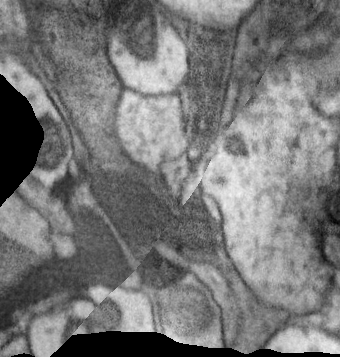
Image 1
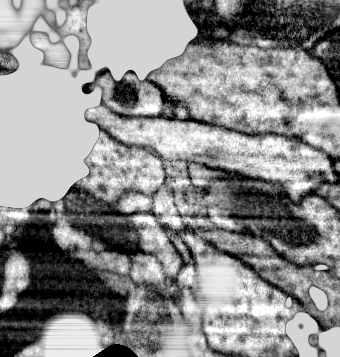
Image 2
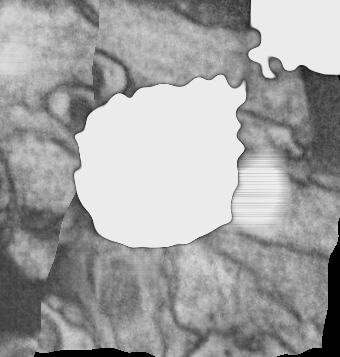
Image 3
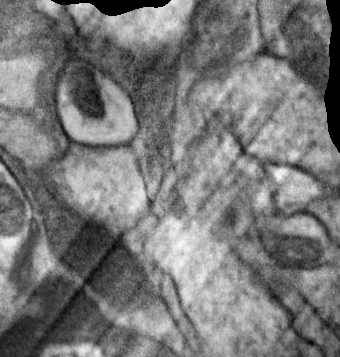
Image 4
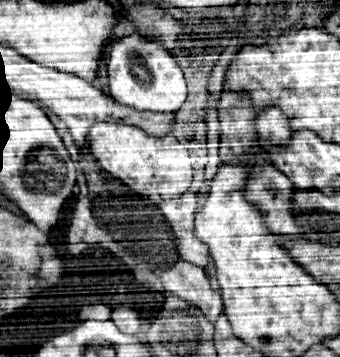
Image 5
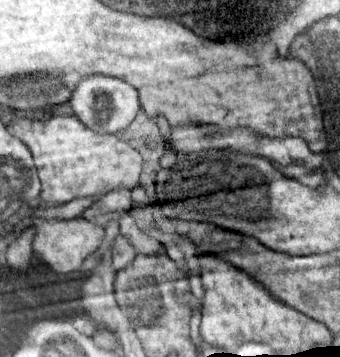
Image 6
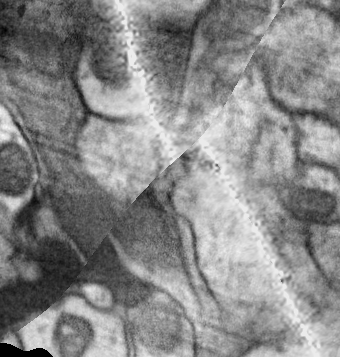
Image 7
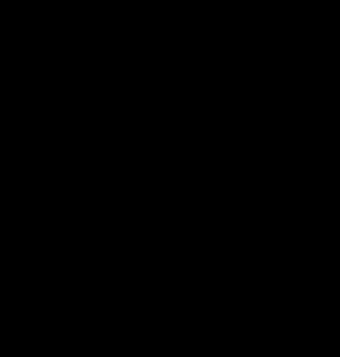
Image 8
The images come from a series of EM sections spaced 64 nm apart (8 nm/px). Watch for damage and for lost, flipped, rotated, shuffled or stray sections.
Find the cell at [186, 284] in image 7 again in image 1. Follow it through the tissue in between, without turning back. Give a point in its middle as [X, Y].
[208, 274]

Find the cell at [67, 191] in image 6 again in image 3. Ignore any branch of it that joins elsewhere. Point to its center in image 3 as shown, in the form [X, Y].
[48, 178]

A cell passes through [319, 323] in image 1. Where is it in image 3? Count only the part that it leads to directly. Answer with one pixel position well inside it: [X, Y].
[308, 343]

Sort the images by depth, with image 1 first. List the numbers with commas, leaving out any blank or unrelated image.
1, 7, 4, 5, 2, 3, 6

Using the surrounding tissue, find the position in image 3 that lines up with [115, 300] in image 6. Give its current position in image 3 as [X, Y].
[90, 278]

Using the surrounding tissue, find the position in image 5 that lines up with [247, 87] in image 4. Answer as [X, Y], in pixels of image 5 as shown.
[297, 62]

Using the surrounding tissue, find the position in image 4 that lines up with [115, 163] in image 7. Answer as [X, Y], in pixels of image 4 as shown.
[106, 189]

